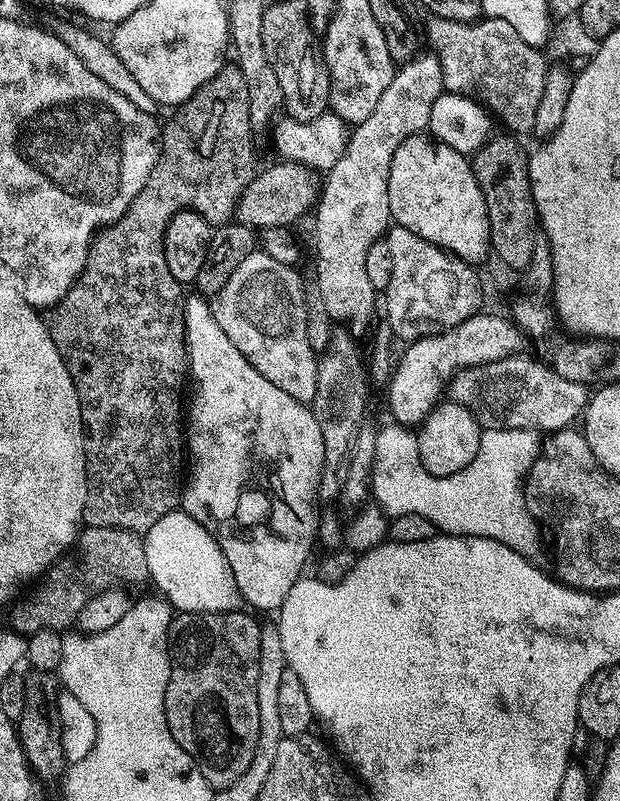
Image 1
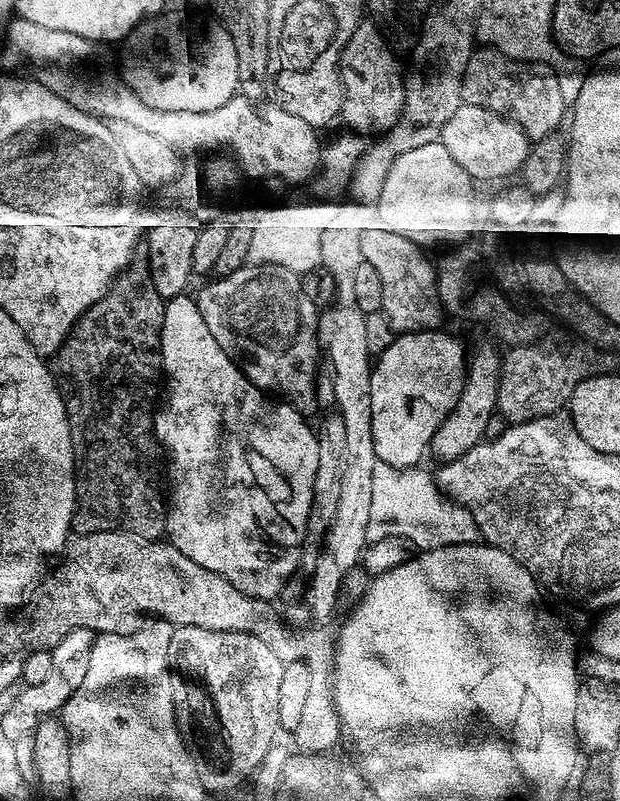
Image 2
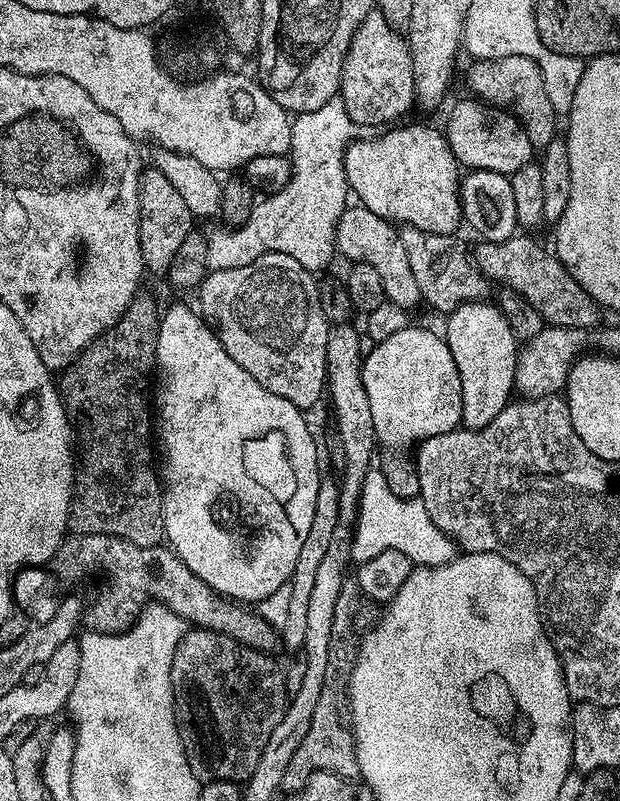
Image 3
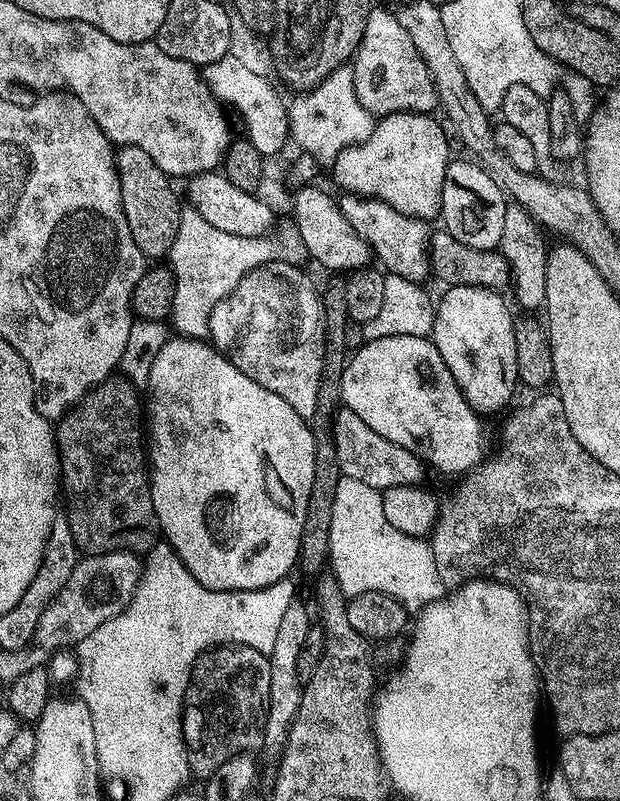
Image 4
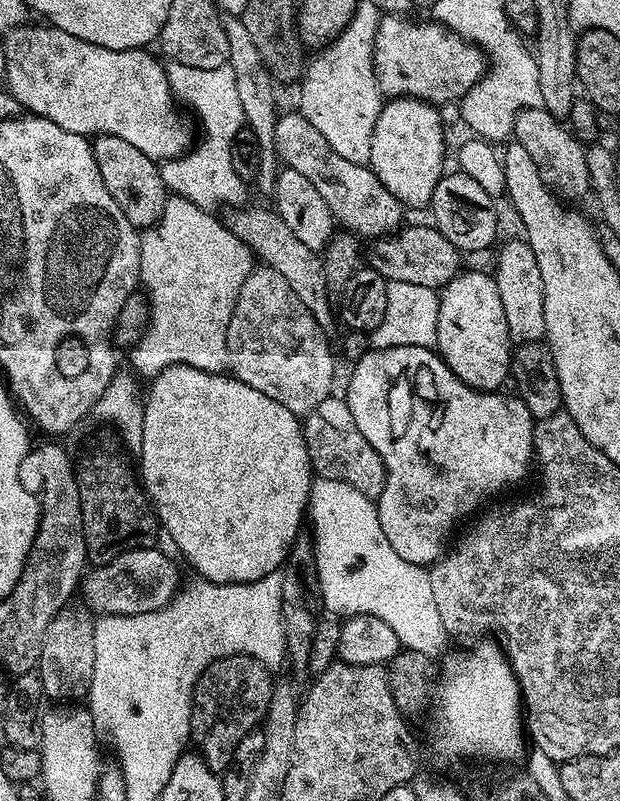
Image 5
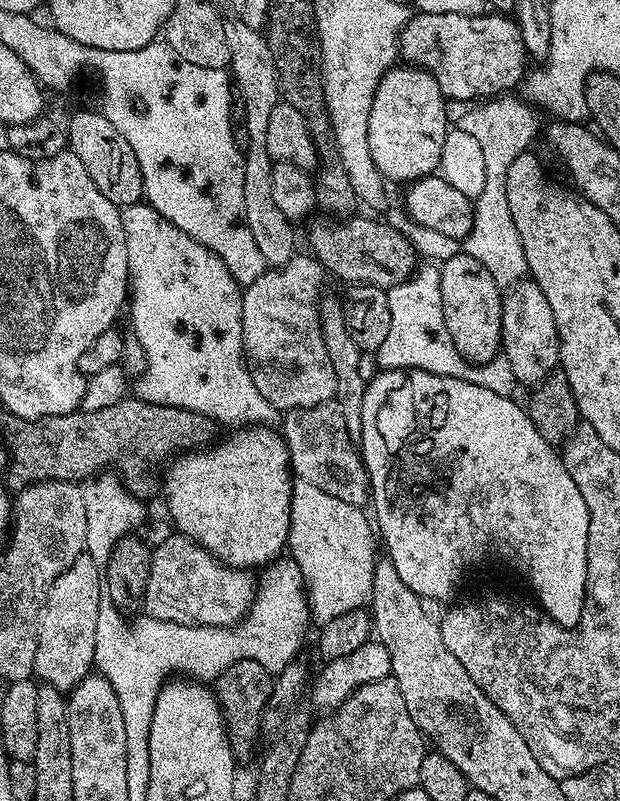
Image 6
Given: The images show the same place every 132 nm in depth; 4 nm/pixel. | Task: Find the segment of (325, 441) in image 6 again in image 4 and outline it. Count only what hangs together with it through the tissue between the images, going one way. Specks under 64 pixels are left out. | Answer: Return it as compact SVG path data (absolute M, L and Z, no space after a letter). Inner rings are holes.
M340 407L332 420L332 441L336 447L336 461L341 473L350 478L358 478L358 482L366 482L378 489L412 486L417 483L416 464L418 458L410 450L398 446L398 442L390 442L390 438L382 438L354 410Z

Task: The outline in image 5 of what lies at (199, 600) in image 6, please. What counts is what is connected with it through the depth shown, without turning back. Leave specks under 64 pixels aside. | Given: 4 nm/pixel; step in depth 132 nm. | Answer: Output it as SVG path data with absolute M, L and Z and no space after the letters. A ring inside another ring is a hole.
M153 546L130 550L108 564L95 565L82 581L82 594L84 592L89 608L87 611L97 617L129 616L165 608L182 587L176 563L173 557L162 554Z

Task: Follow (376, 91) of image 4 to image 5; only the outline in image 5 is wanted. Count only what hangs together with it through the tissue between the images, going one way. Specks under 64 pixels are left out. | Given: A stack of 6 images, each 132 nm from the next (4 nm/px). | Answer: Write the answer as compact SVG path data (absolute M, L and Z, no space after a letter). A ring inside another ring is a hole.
M404 14L381 15L378 32L374 34L372 61L381 93L388 98L409 96L437 106L463 100L484 76L484 51L462 38L453 28L436 23L435 19L408 19L412 18Z

